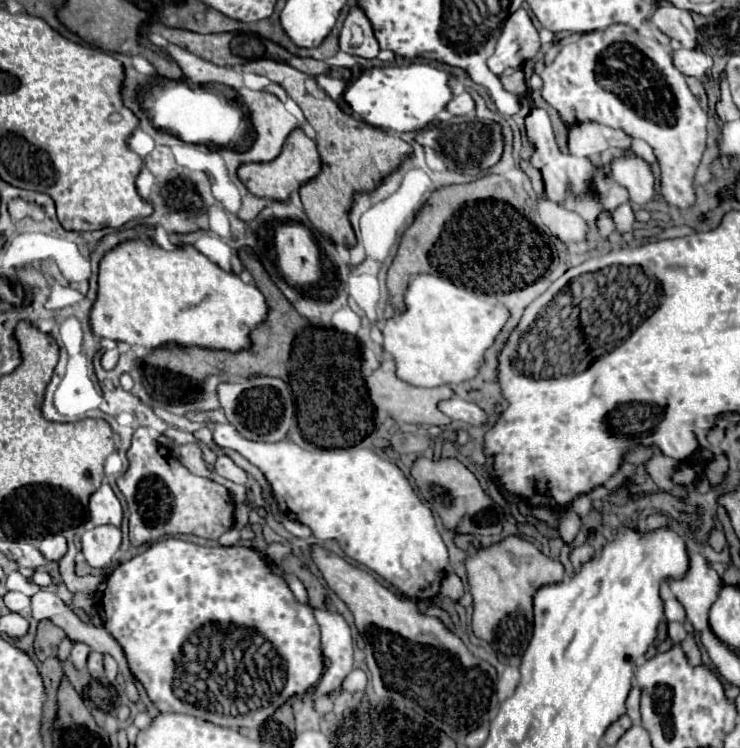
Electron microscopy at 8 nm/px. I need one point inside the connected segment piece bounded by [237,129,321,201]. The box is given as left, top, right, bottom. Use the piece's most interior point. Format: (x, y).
(298, 161)

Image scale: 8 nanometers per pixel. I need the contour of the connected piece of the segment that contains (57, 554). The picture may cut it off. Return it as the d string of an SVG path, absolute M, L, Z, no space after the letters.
M49 535L41 541L39 551L47 561L59 561L67 553L67 541L61 535Z

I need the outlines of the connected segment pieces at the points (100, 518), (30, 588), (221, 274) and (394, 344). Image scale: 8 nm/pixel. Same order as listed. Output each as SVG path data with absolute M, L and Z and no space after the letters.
M103 483L95 495L91 495L89 503L89 521L93 525L121 525L123 519L123 509L119 499L115 497L113 489Z
M7 575L7 589L19 589L19 591L25 591L29 595L33 595L33 593L39 591L39 587L35 583L31 583L23 575Z
M141 239L119 243L103 255L97 283L99 291L89 315L93 335L129 345L141 345L145 349L155 349L167 343L227 351L247 349L249 331L267 317L265 297L255 285L243 283L239 275L223 271L219 265L201 255L193 245L179 245L175 251L165 251L163 247L147 245Z
M415 275L405 291L405 311L385 319L383 323L383 351L389 353L397 365L395 375L405 383L417 387L437 387L453 385L475 377L479 365L483 363L485 349L493 343L495 335L501 331L509 317L509 311L503 305L491 305L475 295L455 287L453 283L435 277L435 275Z

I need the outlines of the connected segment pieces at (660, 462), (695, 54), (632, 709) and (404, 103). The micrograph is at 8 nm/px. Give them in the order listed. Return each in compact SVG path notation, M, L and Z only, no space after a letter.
M653 455L651 461L647 463L647 471L651 479L667 493L675 495L677 499L685 501L687 499L687 487L679 487L677 483L671 483L671 475L675 473L675 467L679 467L677 459L665 457L665 455Z
M677 49L673 51L673 65L683 73L697 79L703 79L705 71L713 67L713 59L705 55L703 51L691 51L691 49Z
M633 683L631 685L631 691L629 691L629 697L627 697L627 703L625 703L625 707L627 707L627 715L631 717L631 721L633 723L639 723L639 719L641 719L641 715L639 715L639 685L637 683Z
M427 63L411 65L386 64L368 69L343 91L343 101L351 111L365 119L365 123L393 131L421 131L427 127L437 113L441 113L447 101L453 97L447 85L449 73Z

